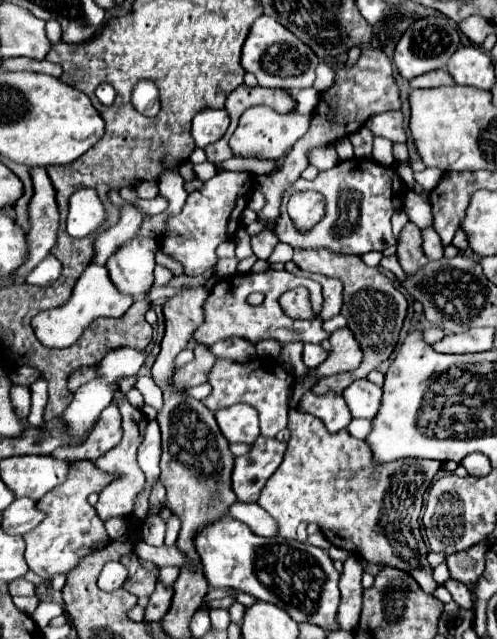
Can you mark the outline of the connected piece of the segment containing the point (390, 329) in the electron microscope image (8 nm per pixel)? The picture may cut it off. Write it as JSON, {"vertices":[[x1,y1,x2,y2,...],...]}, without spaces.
{"vertices":[[295,249,293,253,293,263,309,273,321,273,329,277,337,277,343,281,343,309,341,315,347,319,347,327,353,329,357,341,361,343,363,349,363,373,361,369,349,371,349,373,337,373,329,377,321,377,317,385,313,387,315,395,325,395,329,391,341,393,345,387,349,387,355,379,367,377,367,373,375,367,379,367,389,355,393,353,399,331,403,327,403,319,407,315,407,299,405,295,377,269,377,267,367,267,361,257,357,255,339,255,339,253,329,253,327,249,315,249,315,251,303,251]]}

